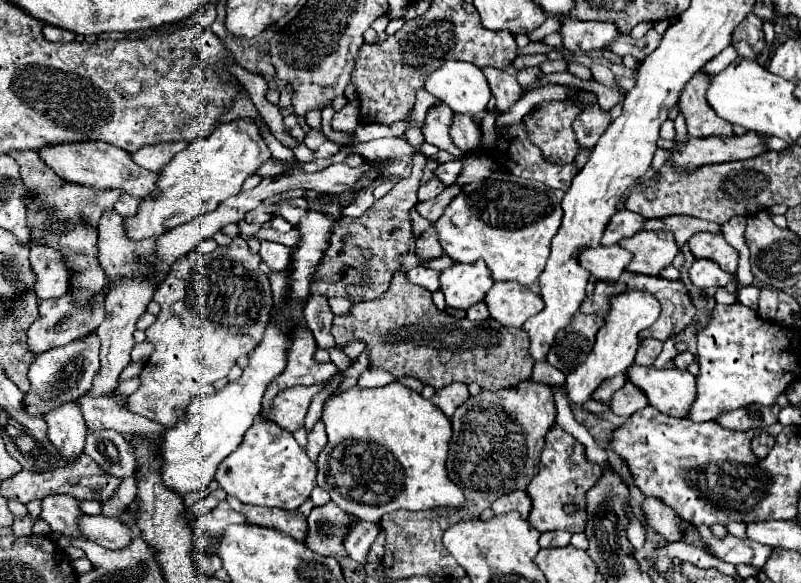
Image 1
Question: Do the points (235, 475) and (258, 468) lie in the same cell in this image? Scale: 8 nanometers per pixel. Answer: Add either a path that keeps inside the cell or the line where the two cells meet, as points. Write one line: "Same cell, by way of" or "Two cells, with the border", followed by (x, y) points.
Same cell, by way of (247, 478)

